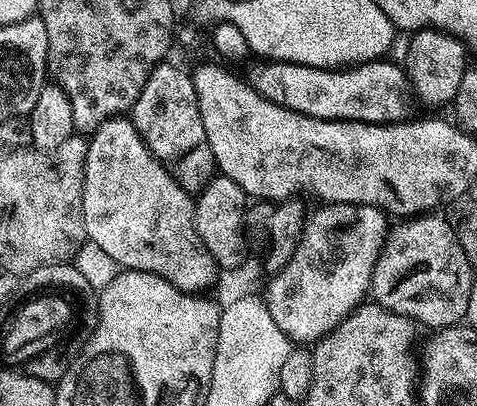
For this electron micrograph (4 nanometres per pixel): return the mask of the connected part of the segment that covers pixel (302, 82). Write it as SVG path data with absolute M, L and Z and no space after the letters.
M379 58L345 70L309 68L303 64L262 62L254 72L252 87L273 104L317 120L359 120L365 124L397 124L411 115L410 77L401 67Z

